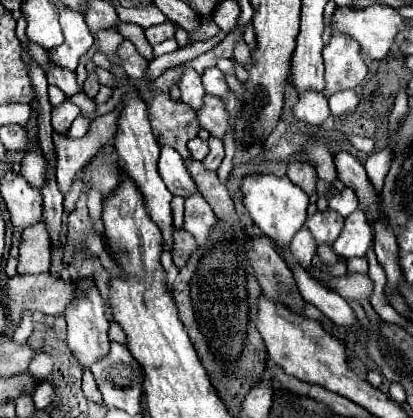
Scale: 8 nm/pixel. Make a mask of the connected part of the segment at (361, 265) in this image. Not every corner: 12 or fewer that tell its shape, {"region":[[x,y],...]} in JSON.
{"region":[[365,257],[347,259],[349,273],[367,273]]}

